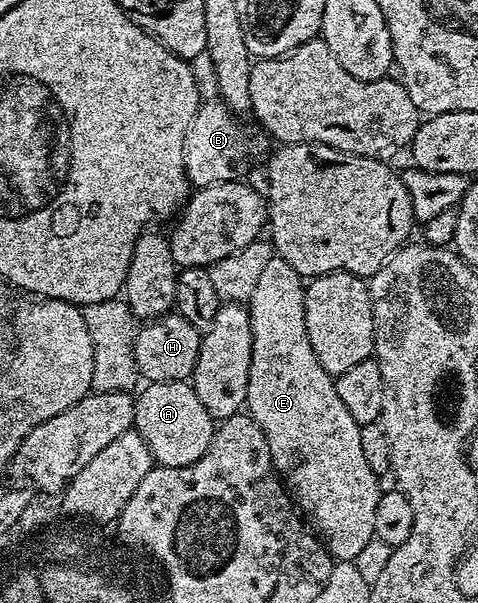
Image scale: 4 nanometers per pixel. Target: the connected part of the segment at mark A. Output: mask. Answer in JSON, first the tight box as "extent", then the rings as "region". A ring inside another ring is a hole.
{"extent":[133,381,216,467],"region":[[[152,381],[135,400],[133,428],[148,443],[158,465],[184,467],[196,463],[208,451],[214,438],[216,422],[204,411],[193,384],[186,381]]]}

